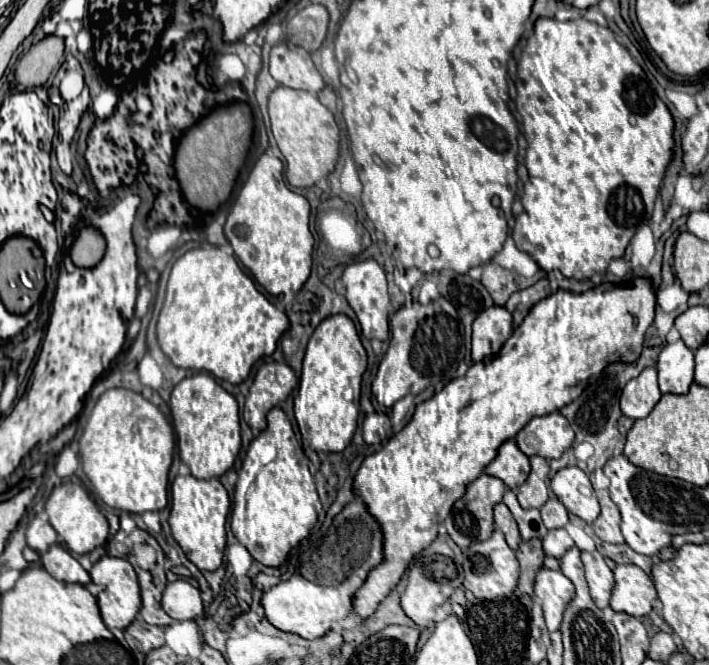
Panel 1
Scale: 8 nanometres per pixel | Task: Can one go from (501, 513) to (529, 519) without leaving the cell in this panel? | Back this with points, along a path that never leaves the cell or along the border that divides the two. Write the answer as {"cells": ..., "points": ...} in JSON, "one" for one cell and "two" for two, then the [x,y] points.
{"cells":"two","points":[[503,503],[508,506],[510,512],[514,515],[514,520],[518,523],[523,541]]}

